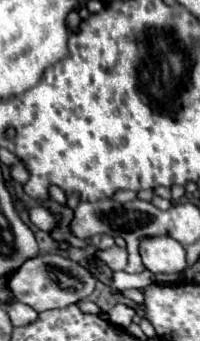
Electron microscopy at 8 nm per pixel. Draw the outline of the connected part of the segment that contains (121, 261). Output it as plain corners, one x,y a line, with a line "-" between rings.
120,247
106,249
106,251
100,251
100,249
98,249
98,251
94,253
94,259
104,261
112,271
124,271
124,267
128,265
126,249
120,249

